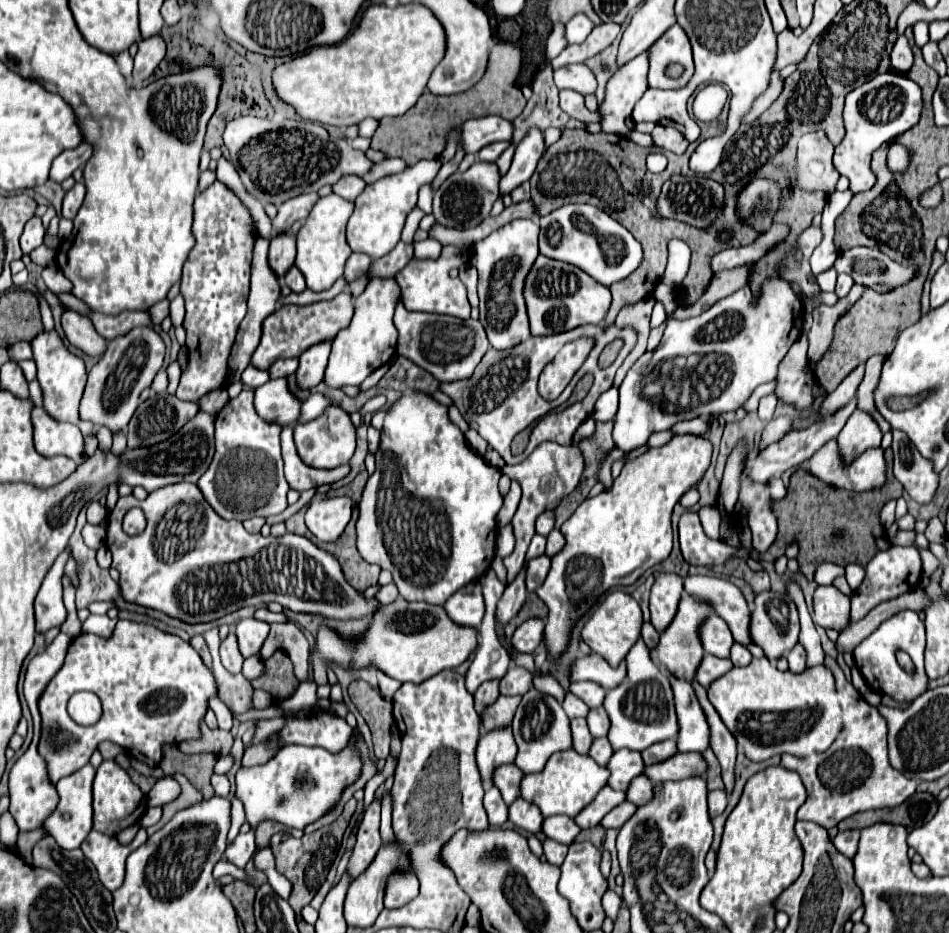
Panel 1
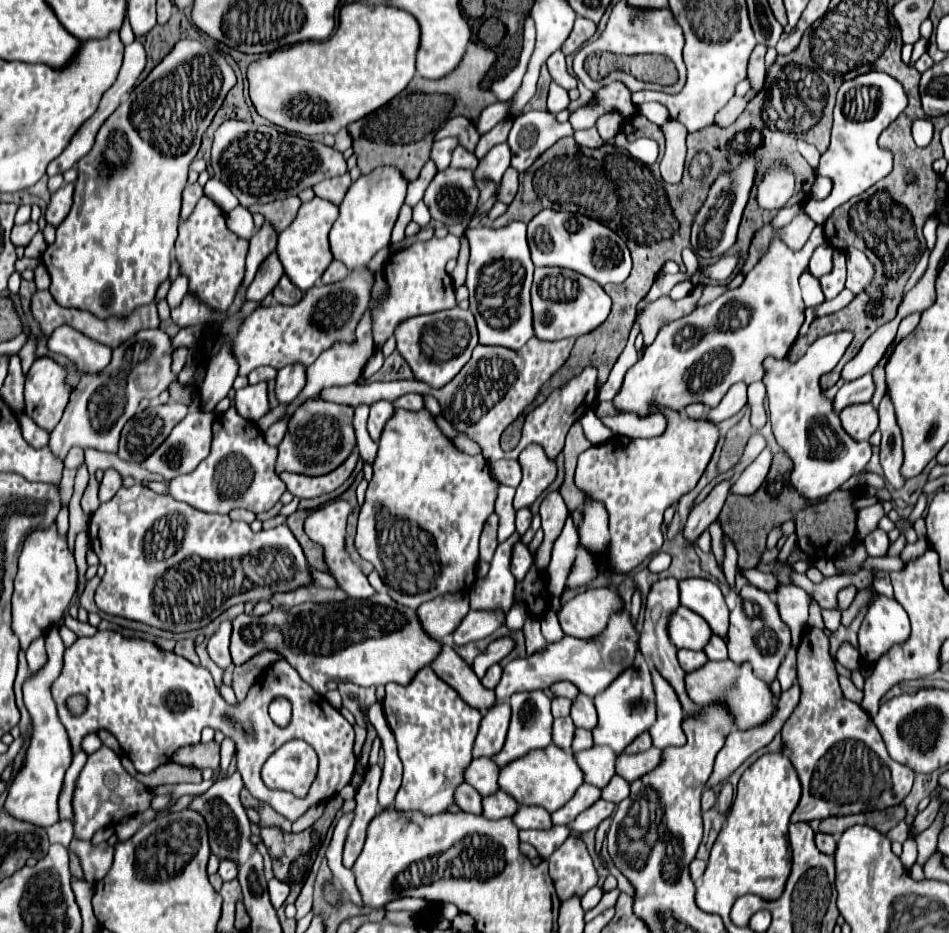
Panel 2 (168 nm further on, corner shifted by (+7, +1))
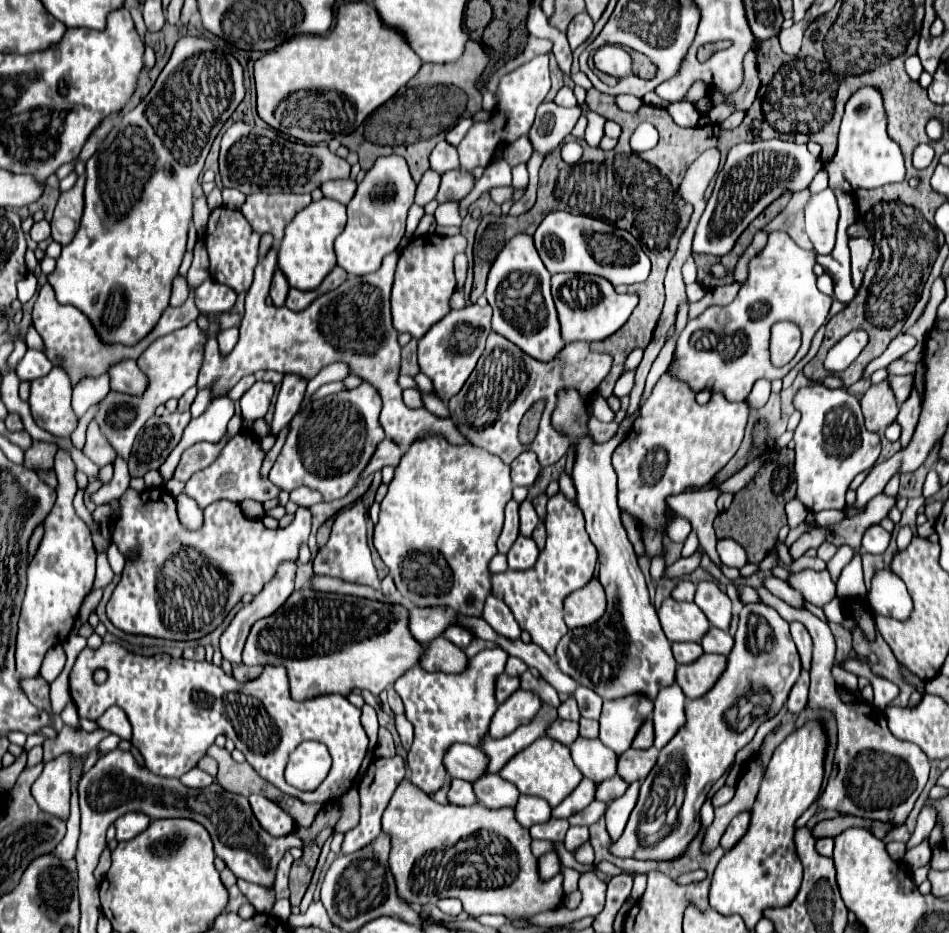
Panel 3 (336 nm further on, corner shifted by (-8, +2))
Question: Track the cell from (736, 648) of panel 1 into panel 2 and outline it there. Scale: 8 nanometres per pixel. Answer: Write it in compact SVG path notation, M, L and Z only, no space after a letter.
M711 638L711 642L709 642L709 646L705 646L705 650L703 650L707 656L709 656L709 660L729 660L729 654L727 654L727 644L725 644L725 640L723 638Z

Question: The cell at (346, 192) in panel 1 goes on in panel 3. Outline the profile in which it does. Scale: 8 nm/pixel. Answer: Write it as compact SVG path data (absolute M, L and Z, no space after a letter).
M359 163L352 165L350 179L342 179L342 181L328 181L324 183L320 189L324 193L324 197L334 199L338 203L348 203L352 199L352 193L356 191L356 176L361 170Z

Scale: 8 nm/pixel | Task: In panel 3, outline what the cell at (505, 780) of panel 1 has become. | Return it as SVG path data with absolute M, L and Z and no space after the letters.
M454 743L444 753L444 767L452 779L458 777L472 783L484 775L484 755L472 745Z

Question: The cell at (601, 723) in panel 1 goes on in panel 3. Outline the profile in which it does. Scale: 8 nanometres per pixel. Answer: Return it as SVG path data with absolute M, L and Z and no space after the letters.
M578 687L574 691L574 699L578 703L580 715L588 717L588 719L598 719L600 711L602 711L602 697L596 695L592 689L588 687Z

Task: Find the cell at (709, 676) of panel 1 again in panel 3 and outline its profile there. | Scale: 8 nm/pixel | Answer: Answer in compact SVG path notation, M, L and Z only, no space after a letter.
M672 643L672 653L678 665L682 663L692 663L696 661L696 657L700 657L700 653L704 653L700 649L700 643Z

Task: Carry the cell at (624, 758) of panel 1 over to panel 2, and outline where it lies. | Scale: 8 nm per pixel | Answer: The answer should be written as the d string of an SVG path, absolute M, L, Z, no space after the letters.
M593 746L581 754L575 754L577 764L585 772L585 782L603 788L615 776L617 754L609 746Z

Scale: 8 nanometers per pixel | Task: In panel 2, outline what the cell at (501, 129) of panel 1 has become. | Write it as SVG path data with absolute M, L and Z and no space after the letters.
M445 138L445 140L439 140L433 144L433 150L431 150L431 160L437 164L439 170L445 170L451 162L451 154L453 150L459 146L459 140L457 138Z

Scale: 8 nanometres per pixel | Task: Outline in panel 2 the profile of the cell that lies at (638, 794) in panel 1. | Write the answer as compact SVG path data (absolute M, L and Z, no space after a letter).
M613 776L611 782L609 782L609 786L603 788L603 796L601 798L609 800L613 804L619 804L621 800L625 800L629 796L629 790L631 790L629 782L625 782L621 776Z

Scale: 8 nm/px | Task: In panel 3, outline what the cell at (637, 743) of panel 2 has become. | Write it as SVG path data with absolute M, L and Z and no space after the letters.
M646 719L640 725L640 729L638 729L638 733L636 733L634 741L632 741L632 747L634 749L648 749L648 747L652 747L652 719Z

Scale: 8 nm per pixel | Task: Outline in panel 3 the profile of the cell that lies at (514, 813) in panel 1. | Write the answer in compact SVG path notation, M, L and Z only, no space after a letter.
M482 775L474 783L476 799L488 807L488 809L500 809L500 807L514 807L516 797L520 795L518 789L504 781L500 775Z

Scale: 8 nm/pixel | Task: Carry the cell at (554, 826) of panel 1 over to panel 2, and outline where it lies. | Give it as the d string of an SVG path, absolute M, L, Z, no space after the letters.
M519 806L517 814L513 816L513 822L519 830L549 830L553 828L551 814L547 810L541 810L539 806Z

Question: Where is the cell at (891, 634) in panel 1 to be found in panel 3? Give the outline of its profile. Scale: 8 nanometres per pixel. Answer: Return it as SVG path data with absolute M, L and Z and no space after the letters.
M876 571L872 577L872 587L868 593L874 613L902 619L912 613L912 599L906 591L906 585L892 571Z

